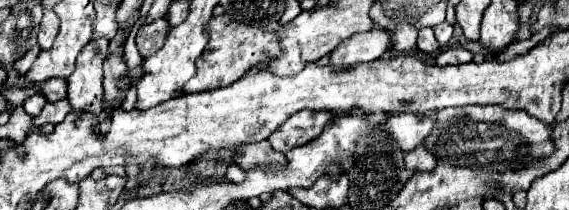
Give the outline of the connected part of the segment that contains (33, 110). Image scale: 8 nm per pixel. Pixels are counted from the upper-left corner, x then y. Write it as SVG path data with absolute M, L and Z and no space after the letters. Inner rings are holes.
M34 93L32 97L28 97L28 99L24 101L24 111L26 111L28 115L40 115L40 111L44 109L44 105L46 105L44 95Z

